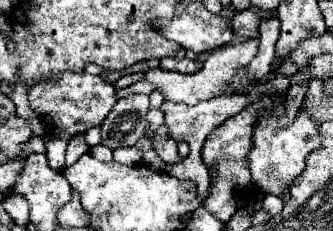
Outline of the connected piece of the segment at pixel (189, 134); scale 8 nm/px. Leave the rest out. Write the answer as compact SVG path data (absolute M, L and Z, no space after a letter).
M283 74L276 75L270 82L265 82L263 86L251 86L247 92L243 94L233 94L233 96L217 96L217 98L211 98L211 100L205 100L205 102L199 102L195 106L187 106L187 104L173 104L173 102L163 102L159 106L159 110L163 112L165 116L165 124L169 126L169 134L173 140L177 142L187 142L191 146L191 158L193 158L193 164L195 168L201 166L201 148L203 148L203 142L205 138L211 134L211 130L215 126L219 126L223 120L227 120L229 116L235 116L237 112L241 112L243 108L247 108L249 104L257 102L261 97L274 94L275 92L281 92L290 87L290 76Z

